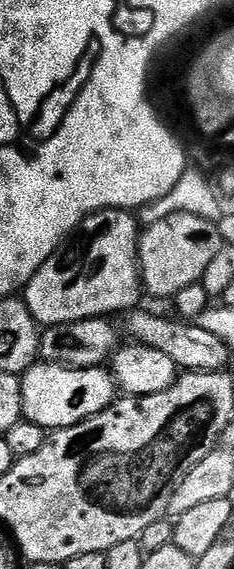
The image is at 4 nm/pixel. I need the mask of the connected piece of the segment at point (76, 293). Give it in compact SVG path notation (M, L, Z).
M106 208L86 216L77 231L37 270L25 289L27 309L40 326L77 322L94 316L110 317L111 312L126 313L134 309L141 297L139 279L139 234L141 225L130 211Z

